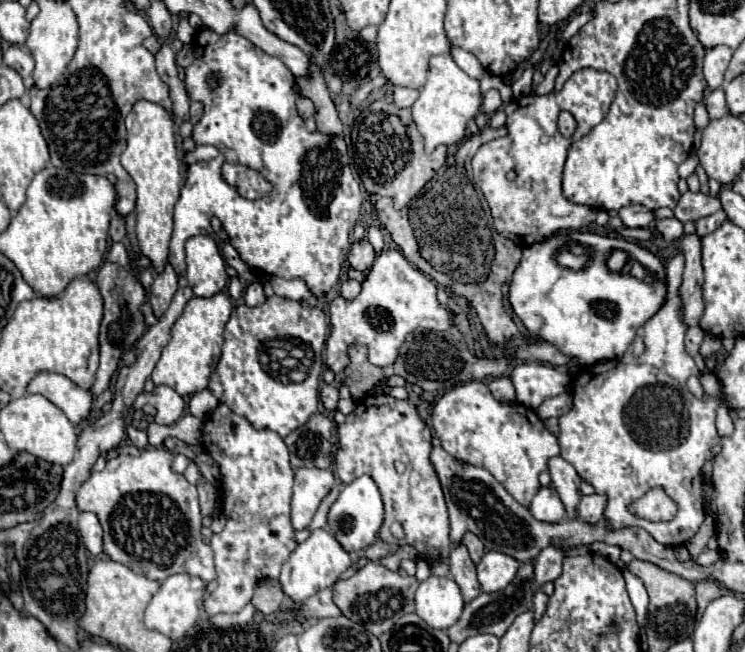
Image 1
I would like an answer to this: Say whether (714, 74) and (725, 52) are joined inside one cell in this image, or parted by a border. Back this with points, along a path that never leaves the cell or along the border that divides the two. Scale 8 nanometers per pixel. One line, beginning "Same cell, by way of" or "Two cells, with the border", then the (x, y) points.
Same cell, by way of (710, 61)

